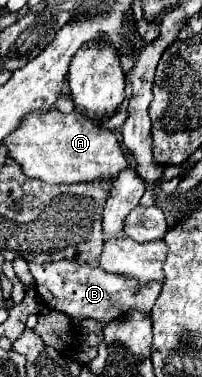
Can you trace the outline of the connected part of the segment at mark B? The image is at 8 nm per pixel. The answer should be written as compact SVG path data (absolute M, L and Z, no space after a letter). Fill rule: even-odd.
M60 260L48 264L28 262L28 270L36 282L36 290L48 308L64 312L70 318L92 318L98 324L106 326L108 322L126 316L130 310L138 310L142 314L150 314L156 298L160 296L162 282L158 284L134 284L134 280L122 280L122 276L114 276L100 266L82 264L78 260Z

